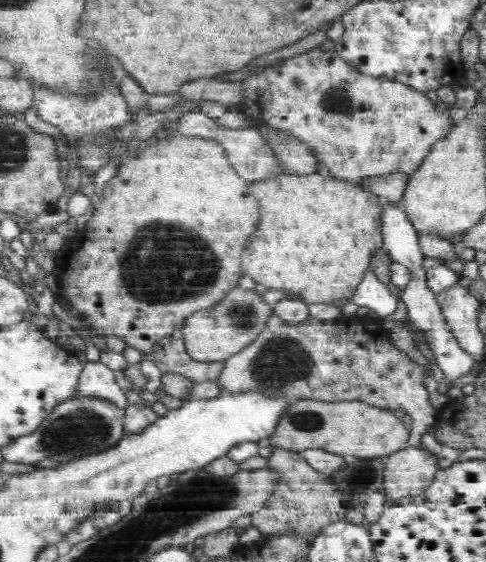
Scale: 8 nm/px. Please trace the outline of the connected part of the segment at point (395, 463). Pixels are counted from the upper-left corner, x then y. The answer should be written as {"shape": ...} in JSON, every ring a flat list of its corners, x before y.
{"shape":[[406,446,386,456,382,488,386,496,385,508,422,494,438,471,438,457,424,448]]}

